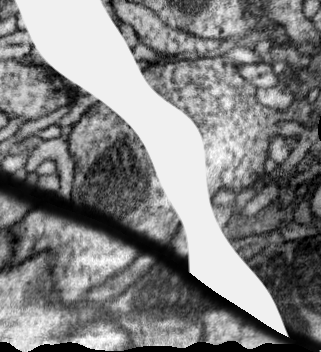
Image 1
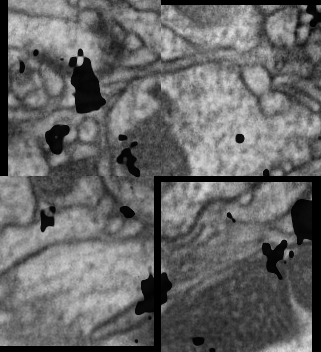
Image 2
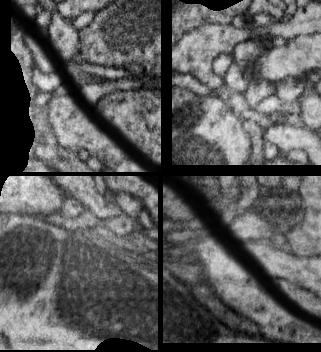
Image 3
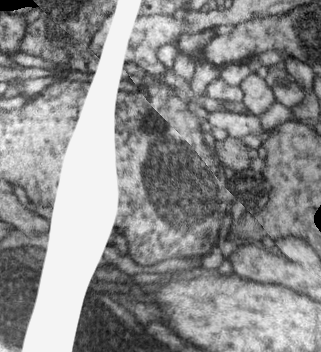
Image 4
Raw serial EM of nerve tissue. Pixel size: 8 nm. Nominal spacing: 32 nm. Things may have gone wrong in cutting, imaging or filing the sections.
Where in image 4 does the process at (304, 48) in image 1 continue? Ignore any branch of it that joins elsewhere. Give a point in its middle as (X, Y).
(11, 29)

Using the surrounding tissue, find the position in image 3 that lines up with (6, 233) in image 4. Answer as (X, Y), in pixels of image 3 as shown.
(83, 212)

